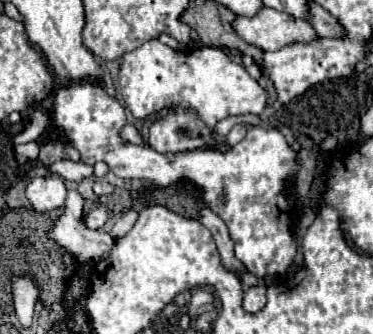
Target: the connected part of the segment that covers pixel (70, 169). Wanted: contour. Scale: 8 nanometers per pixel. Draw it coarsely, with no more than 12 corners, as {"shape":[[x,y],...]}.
{"shape":[[62,160],[47,170],[65,180],[80,182],[94,166]]}

